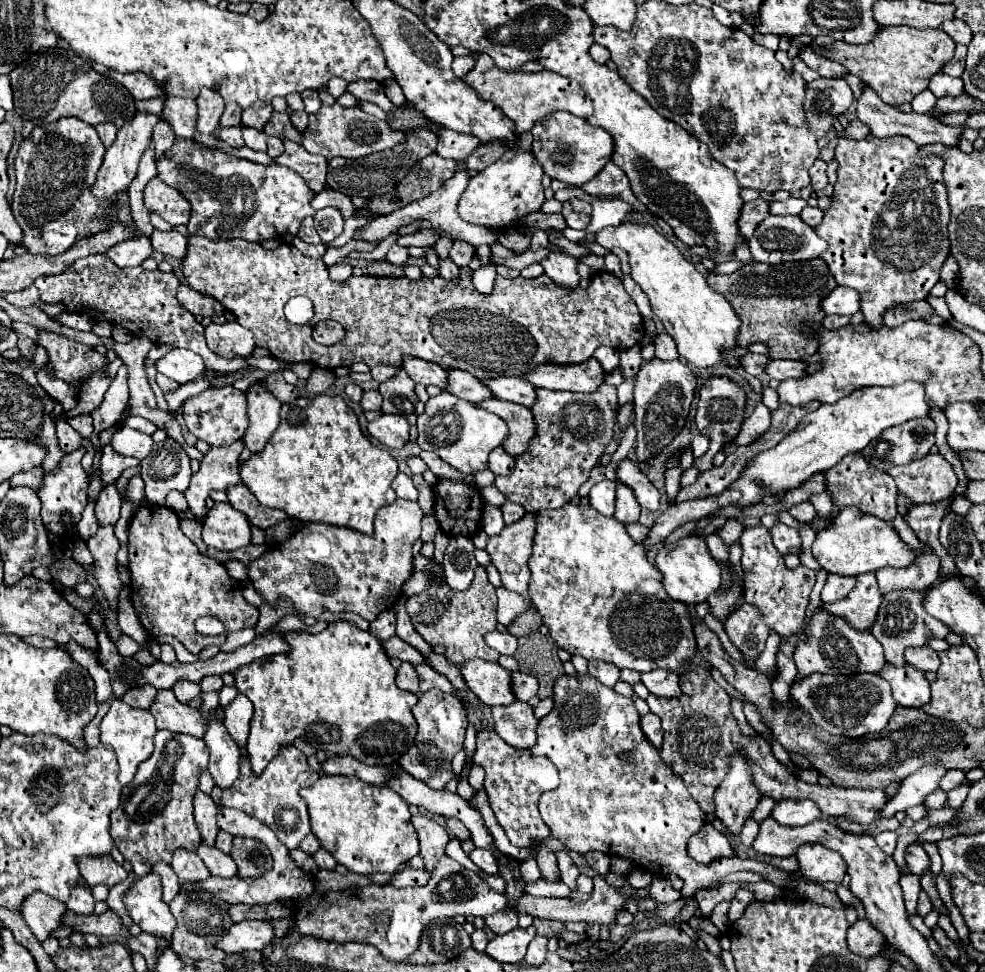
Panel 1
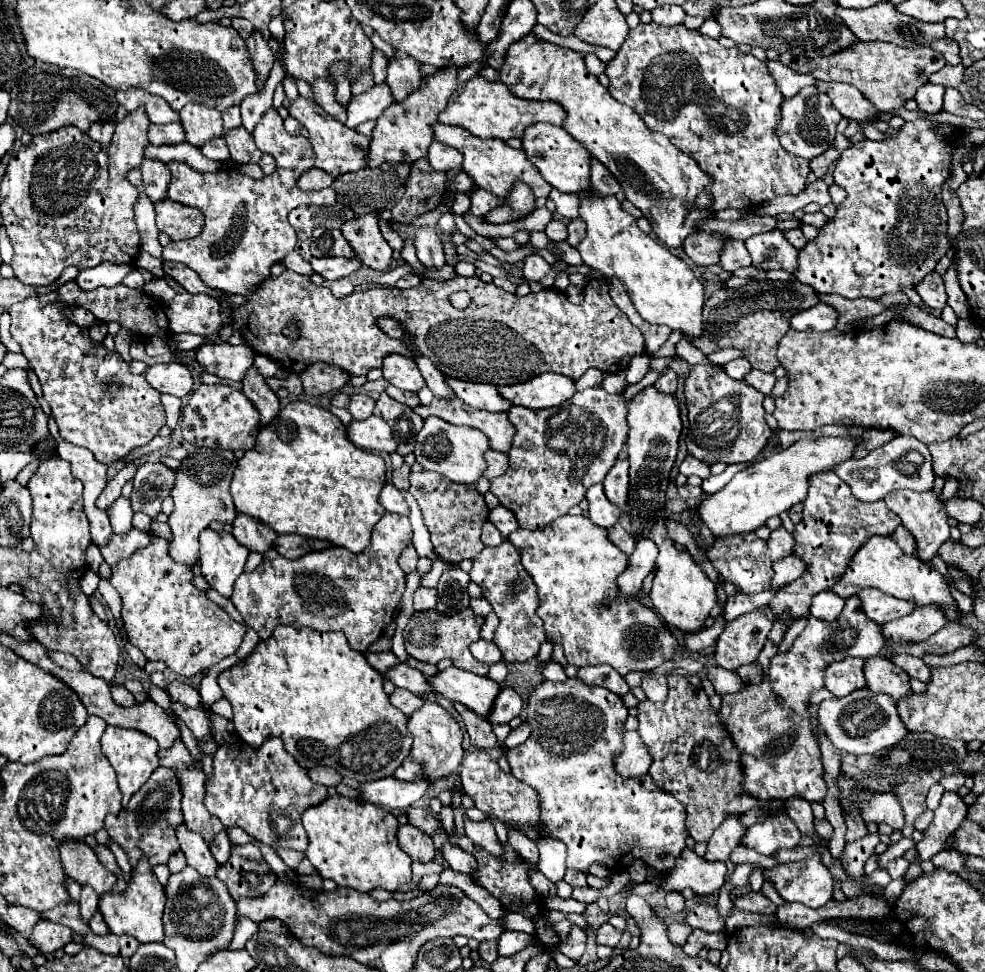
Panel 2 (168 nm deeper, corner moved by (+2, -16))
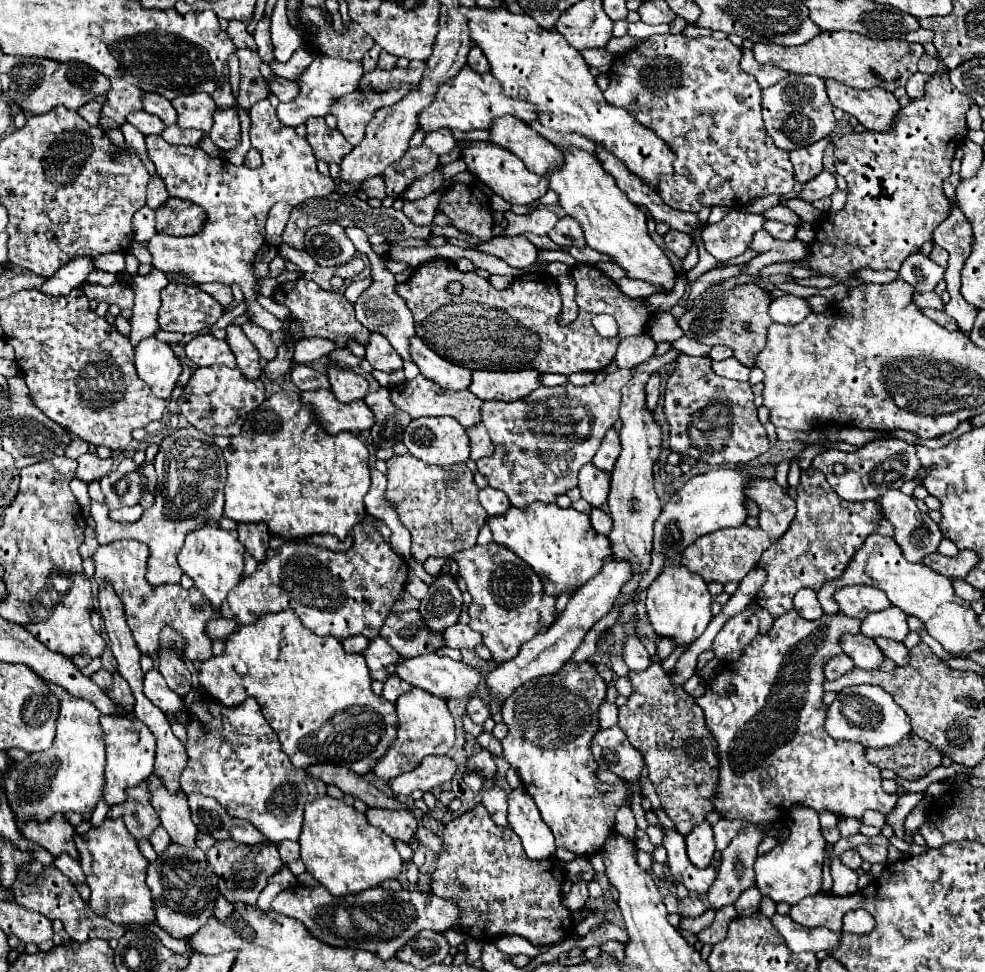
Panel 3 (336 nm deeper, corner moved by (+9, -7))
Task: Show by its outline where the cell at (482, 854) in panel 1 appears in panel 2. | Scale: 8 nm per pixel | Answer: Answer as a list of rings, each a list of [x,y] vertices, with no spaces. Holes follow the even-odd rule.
[[[447,842],[439,848],[441,856],[445,858],[445,862],[449,864],[449,868],[457,870],[457,872],[463,872],[463,874],[471,874],[473,870],[477,870],[477,862],[471,854],[467,854],[465,850],[461,850],[459,846]]]

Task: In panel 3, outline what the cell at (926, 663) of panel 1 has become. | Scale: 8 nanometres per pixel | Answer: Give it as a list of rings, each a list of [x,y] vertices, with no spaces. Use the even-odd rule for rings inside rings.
[[[878,637],[878,639],[874,639],[874,641],[878,643],[880,651],[882,651],[888,659],[896,661],[898,665],[906,665],[906,663],[910,661],[910,653],[908,653],[908,649],[904,647],[904,643],[890,641],[890,639],[882,639],[882,637]]]

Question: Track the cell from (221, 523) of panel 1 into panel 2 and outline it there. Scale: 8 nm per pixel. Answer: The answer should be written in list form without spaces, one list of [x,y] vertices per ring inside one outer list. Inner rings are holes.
[[[205,528],[199,534],[199,544],[201,544],[199,566],[203,578],[223,598],[231,598],[233,582],[237,580],[239,574],[243,574],[249,550],[237,544],[233,534],[215,532],[211,528]]]

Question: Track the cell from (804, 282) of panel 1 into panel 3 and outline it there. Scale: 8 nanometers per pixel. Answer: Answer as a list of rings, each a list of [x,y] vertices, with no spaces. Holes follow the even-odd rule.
[[[742,283],[728,291],[706,291],[702,293],[702,299],[696,307],[692,307],[688,313],[684,313],[678,319],[680,329],[686,337],[696,339],[706,345],[728,345],[734,349],[734,357],[746,365],[754,367],[756,355],[766,345],[766,333],[772,325],[772,319],[768,315],[768,307],[772,303],[772,295],[762,289],[758,283]]]

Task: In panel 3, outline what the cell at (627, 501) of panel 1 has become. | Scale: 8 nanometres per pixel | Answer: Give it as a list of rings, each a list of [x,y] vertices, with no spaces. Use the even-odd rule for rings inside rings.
[[[612,429],[612,431],[608,431],[608,435],[602,441],[598,453],[594,455],[592,465],[596,469],[604,471],[604,473],[610,473],[614,469],[614,463],[616,463],[618,455],[620,455],[620,439],[618,439],[618,433]]]

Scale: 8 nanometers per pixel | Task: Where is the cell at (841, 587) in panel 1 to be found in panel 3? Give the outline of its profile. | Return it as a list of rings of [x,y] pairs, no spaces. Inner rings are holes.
[[[804,587],[802,591],[798,591],[798,595],[794,597],[794,609],[800,611],[804,619],[818,619],[824,613],[818,603],[816,591],[810,587]]]

